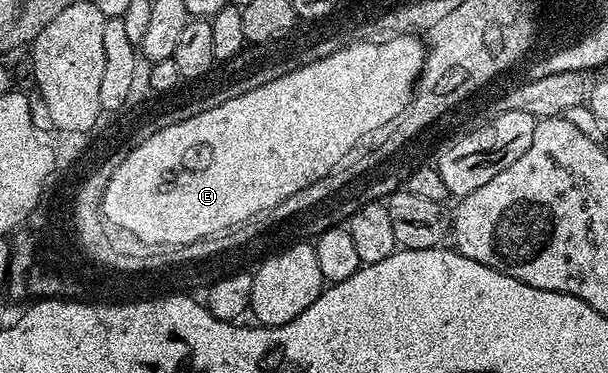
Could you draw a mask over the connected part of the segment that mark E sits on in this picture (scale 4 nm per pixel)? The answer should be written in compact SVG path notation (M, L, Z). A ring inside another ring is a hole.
M398 34L385 42L352 40L322 60L306 64L289 74L278 76L278 80L270 80L250 92L242 92L242 96L234 96L234 100L226 100L226 104L218 104L218 108L209 108L206 112L200 112L188 120L182 120L181 123L162 128L142 144L129 149L125 158L116 167L113 176L110 177L109 199L105 201L109 215L121 224L133 226L134 232L140 233L140 238L148 238L150 242L153 242L153 240L196 238L198 231L213 230L218 224L239 222L241 216L247 214L270 211L273 206L282 204L287 197L294 196L300 189L332 174L341 165L339 162L343 158L347 159L360 145L361 138L367 138L371 130L382 128L382 124L394 120L408 107L408 101L412 99L416 88L416 79L420 77L424 67L425 53L425 43L414 34Z

